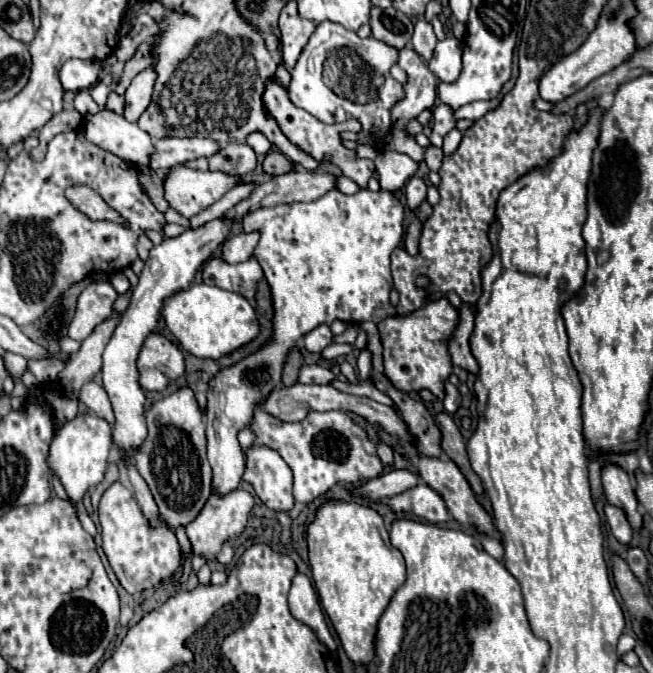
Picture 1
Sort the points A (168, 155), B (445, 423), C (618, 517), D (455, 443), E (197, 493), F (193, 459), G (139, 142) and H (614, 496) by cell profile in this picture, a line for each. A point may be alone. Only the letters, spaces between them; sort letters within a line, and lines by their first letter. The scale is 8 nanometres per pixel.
A
B D
C
E F
G
H

